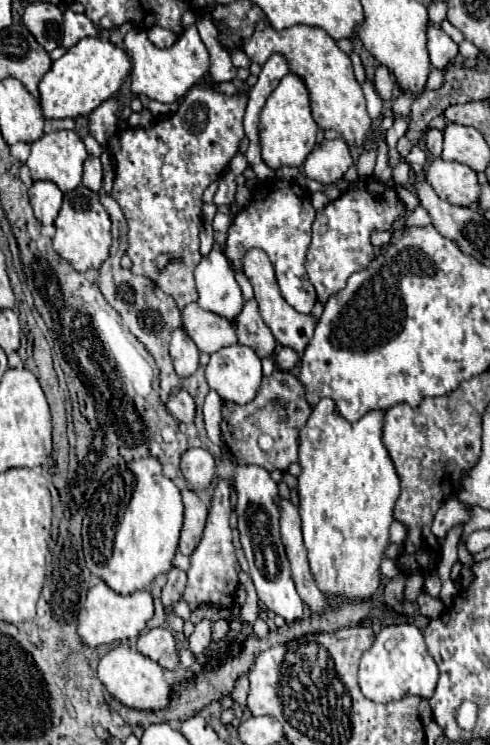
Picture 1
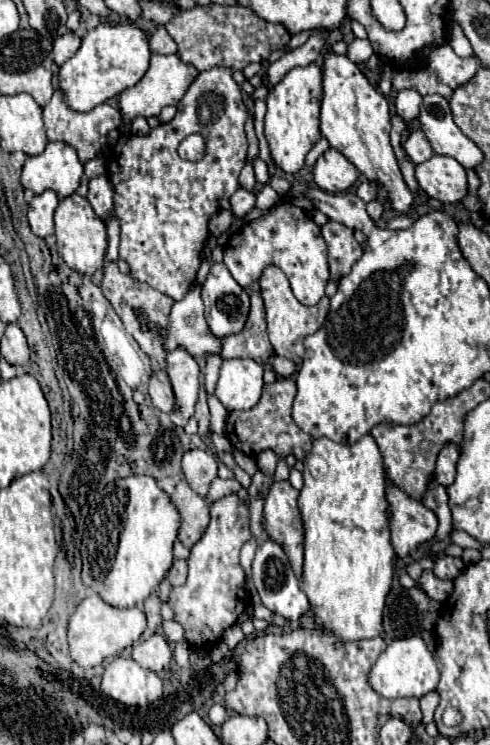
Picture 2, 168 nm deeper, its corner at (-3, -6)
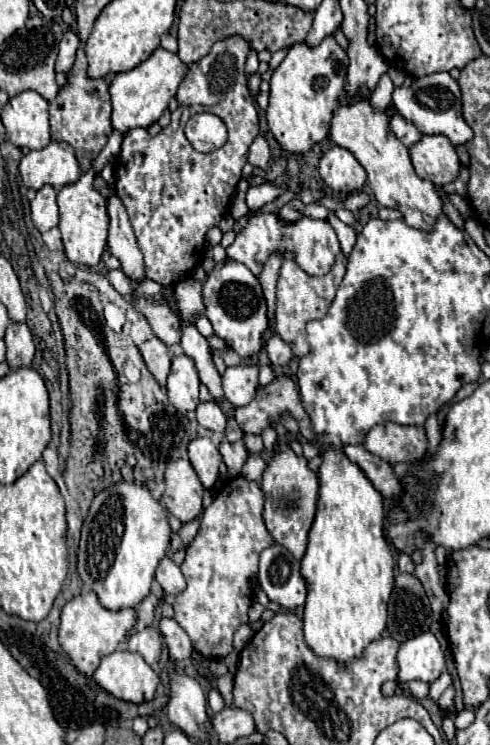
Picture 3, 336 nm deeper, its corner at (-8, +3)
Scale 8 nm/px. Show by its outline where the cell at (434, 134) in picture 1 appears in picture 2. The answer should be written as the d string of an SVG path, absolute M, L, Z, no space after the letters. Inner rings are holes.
M414 128L408 134L408 138L404 142L404 150L410 156L410 160L416 162L416 164L426 162L426 160L430 160L434 156L434 150L432 150L430 142L428 142L428 138L424 136L424 132L420 128Z

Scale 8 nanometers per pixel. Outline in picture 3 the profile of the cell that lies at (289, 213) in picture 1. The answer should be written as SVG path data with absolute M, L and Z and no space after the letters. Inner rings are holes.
M265 213L265 215L255 215L245 227L245 231L241 231L235 237L233 245L227 247L227 259L243 263L255 277L259 277L267 257L275 249L295 251L295 261L303 267L303 271L307 271L309 275L325 275L331 269L335 255L339 253L339 241L329 221L317 221L317 219L303 217L297 223L283 223L277 215Z

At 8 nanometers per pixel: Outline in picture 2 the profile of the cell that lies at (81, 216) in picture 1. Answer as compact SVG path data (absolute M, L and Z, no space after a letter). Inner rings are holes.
M72 194L68 198L64 198L54 214L54 226L56 226L56 240L58 240L58 254L62 256L62 260L76 272L80 274L88 274L92 276L96 270L102 268L104 264L104 256L106 256L106 248L108 248L108 240L106 240L106 224L100 216L96 216L92 204L88 202L88 198L80 196L80 194Z

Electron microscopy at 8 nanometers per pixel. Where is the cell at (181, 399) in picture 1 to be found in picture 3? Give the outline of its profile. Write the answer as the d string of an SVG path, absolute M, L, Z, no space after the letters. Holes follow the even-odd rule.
M149 339L145 343L139 345L139 351L145 359L145 365L149 367L149 371L155 375L157 383L165 389L167 385L167 375L169 375L169 369L171 369L171 355L169 355L169 349L157 339Z

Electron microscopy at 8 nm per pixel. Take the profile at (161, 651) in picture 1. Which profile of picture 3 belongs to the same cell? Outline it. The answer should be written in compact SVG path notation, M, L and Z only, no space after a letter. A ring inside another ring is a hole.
M145 627L143 631L135 631L127 637L127 649L139 653L145 663L155 665L161 659L163 639L155 627Z

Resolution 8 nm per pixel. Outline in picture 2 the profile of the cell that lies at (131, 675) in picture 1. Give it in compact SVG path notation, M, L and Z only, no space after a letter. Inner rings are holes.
M114 658L102 676L106 696L126 706L146 706L162 696L162 678L132 658Z

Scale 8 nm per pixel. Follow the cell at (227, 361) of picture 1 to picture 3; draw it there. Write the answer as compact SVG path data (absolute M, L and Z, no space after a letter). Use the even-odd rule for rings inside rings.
M235 365L227 367L223 375L223 389L225 389L225 399L233 407L243 407L247 405L257 391L257 375L259 367L247 367L247 365Z

